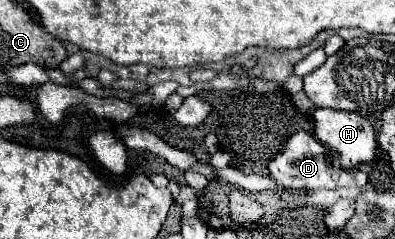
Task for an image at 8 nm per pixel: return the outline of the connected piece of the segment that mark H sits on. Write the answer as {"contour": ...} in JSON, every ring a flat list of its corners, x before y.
{"contour":[[317,109,313,113,313,119,315,119,317,139,323,145,331,147,331,151,335,155,335,161,343,169,351,169,351,167,355,167,359,163,369,163,375,157,375,149,377,149,375,129,359,113,347,113,347,111,335,111,335,109]]}

